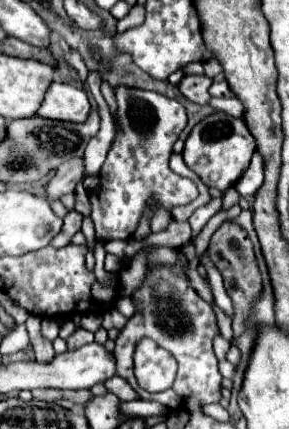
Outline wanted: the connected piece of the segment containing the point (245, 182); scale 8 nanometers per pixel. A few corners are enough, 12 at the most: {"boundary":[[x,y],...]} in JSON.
{"boundary":[[255,153],[249,169],[233,187],[241,197],[263,183],[263,159]]}

